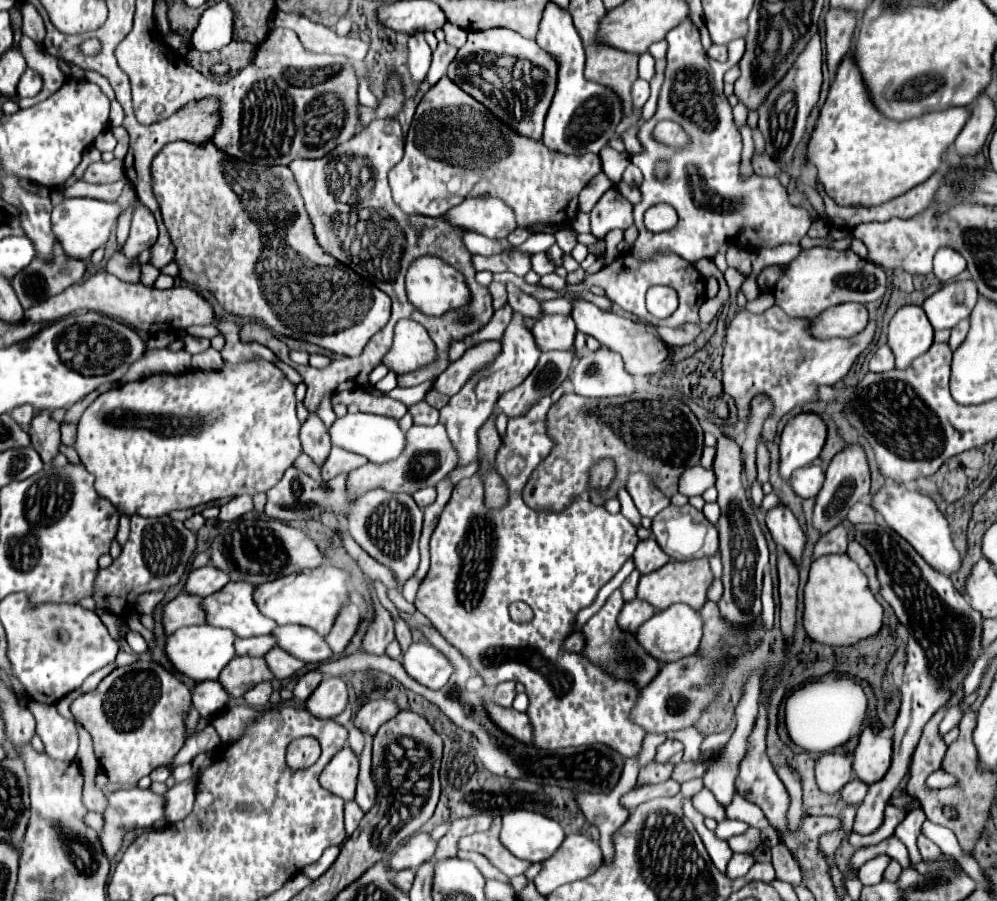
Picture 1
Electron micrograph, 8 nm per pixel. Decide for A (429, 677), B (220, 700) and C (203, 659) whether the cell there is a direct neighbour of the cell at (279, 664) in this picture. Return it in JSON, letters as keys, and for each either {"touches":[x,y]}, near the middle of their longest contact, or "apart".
{"A":"apart","B":"apart","C":"apart"}

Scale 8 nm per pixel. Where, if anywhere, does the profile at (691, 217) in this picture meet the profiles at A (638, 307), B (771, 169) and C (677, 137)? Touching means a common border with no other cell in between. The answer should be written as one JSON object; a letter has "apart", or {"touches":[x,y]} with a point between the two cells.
{"A":{"touches":[661,252]},"B":{"touches":[765,176]},"C":{"touches":[669,144]}}

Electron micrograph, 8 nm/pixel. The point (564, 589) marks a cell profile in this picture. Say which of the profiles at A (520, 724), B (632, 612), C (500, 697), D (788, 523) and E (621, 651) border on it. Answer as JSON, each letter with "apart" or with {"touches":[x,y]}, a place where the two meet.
{"A":{"touches":[531,725]},"B":"apart","C":{"touches":[503,682]},"D":"apart","E":{"touches":[607,674]}}

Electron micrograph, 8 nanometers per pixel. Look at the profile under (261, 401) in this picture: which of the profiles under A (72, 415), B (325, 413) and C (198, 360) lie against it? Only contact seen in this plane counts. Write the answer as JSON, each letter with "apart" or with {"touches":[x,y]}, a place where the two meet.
{"A":{"touches":[85,408]},"B":"apart","C":{"touches":[208,369]}}

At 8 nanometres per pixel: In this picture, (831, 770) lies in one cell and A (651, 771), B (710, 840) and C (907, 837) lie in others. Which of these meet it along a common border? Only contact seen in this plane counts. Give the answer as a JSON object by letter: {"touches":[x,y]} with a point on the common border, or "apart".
{"A":"apart","B":"apart","C":"apart"}

